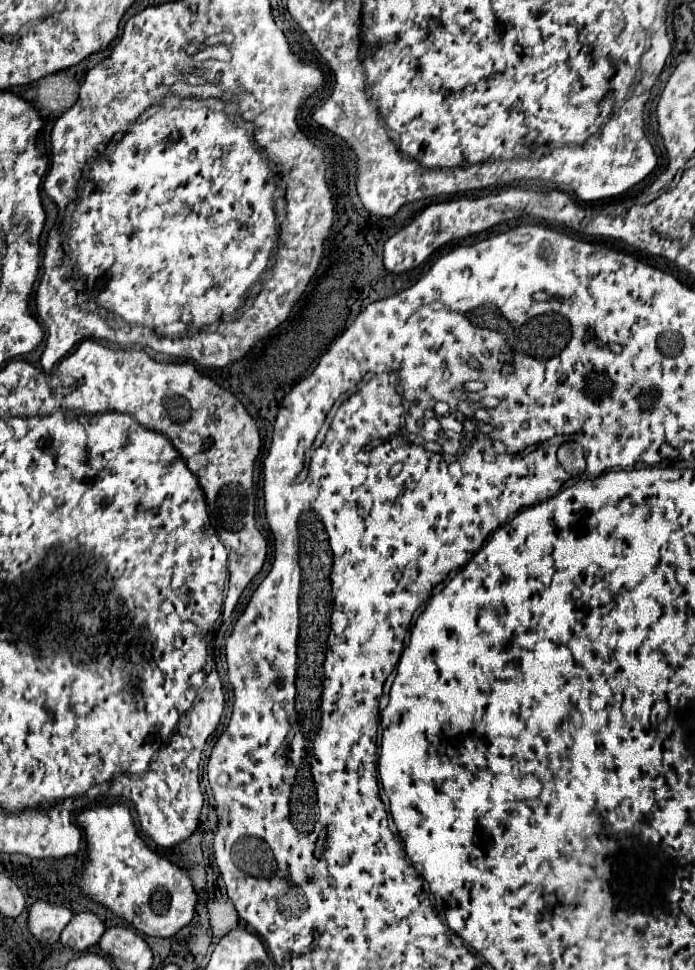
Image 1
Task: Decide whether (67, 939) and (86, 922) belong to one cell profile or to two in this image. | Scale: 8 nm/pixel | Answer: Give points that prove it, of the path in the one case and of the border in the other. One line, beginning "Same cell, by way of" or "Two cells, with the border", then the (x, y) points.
Same cell, by way of (73, 928)

